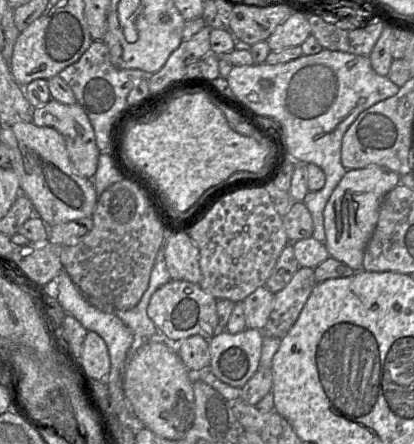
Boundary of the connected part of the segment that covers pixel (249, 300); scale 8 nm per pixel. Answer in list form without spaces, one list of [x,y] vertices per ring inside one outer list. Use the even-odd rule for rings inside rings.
[[[261,286],[247,296],[244,301],[244,318],[246,328],[262,330],[273,309],[274,294]]]

